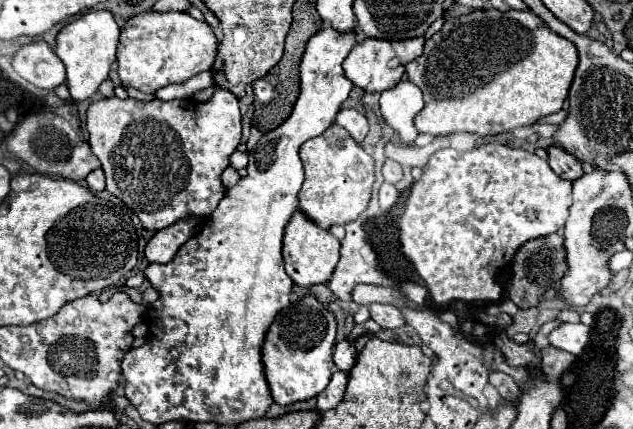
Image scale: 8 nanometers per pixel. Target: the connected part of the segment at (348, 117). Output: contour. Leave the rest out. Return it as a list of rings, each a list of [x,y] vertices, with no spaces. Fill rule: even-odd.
[[[341,109],[335,117],[335,123],[341,125],[357,143],[361,143],[369,131],[367,117],[361,115],[357,109]]]

